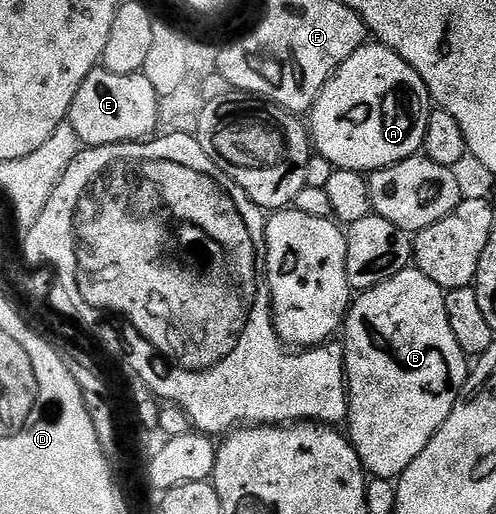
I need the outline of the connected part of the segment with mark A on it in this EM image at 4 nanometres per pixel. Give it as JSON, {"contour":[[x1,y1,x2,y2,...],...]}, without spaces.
{"contour":[[376,41,366,42,364,47,355,49,343,65,323,85,313,110,307,115,307,130,311,136,316,154,322,155,338,171,359,171,372,173,385,167,394,167,404,159,412,159,424,148,427,121,431,110,429,90,399,53]]}

